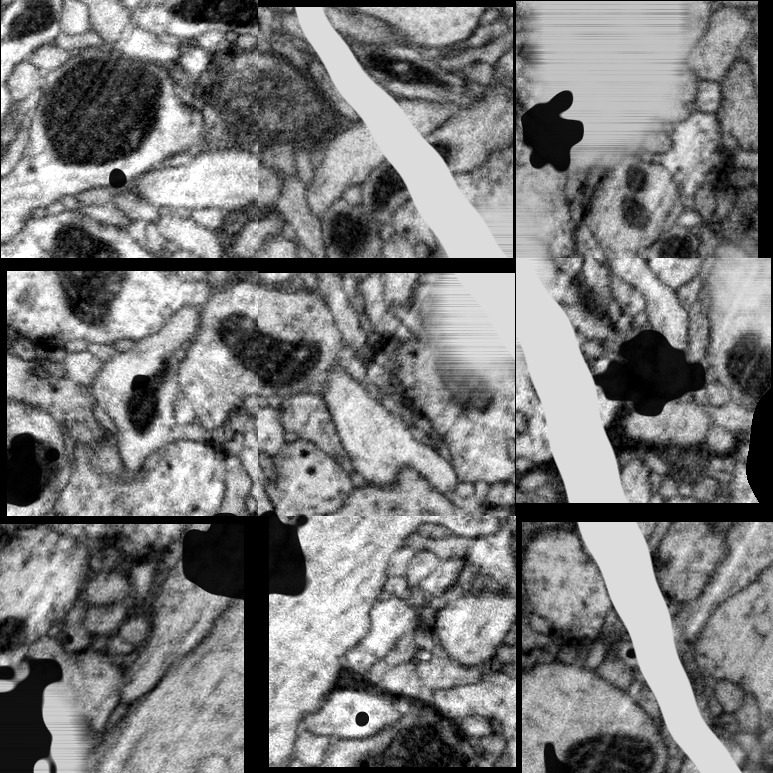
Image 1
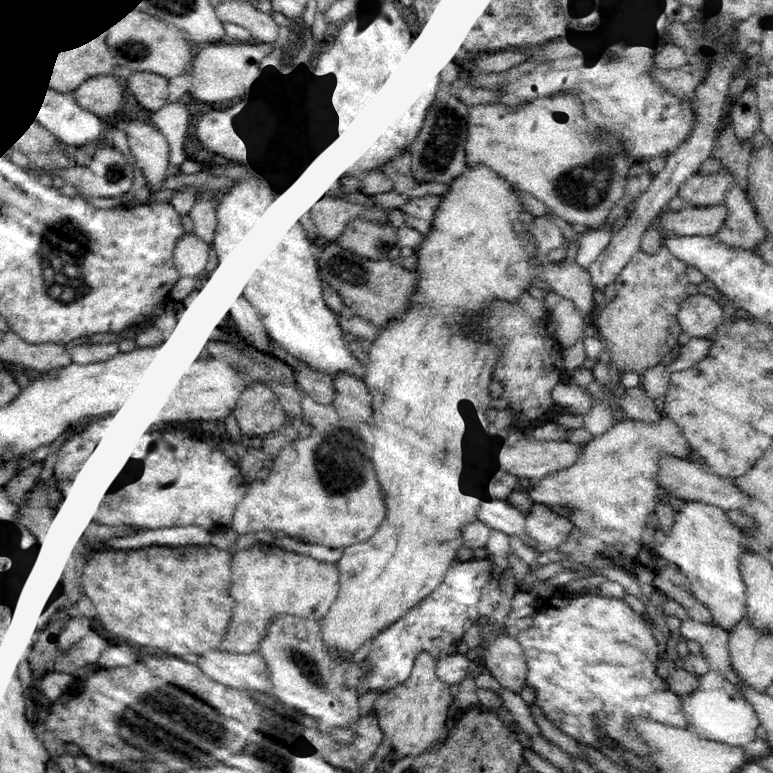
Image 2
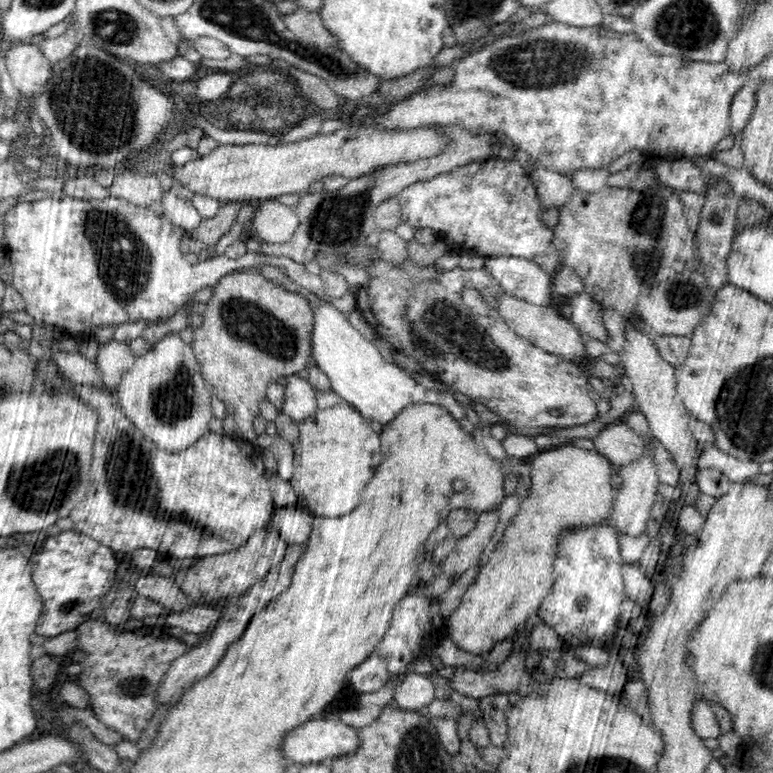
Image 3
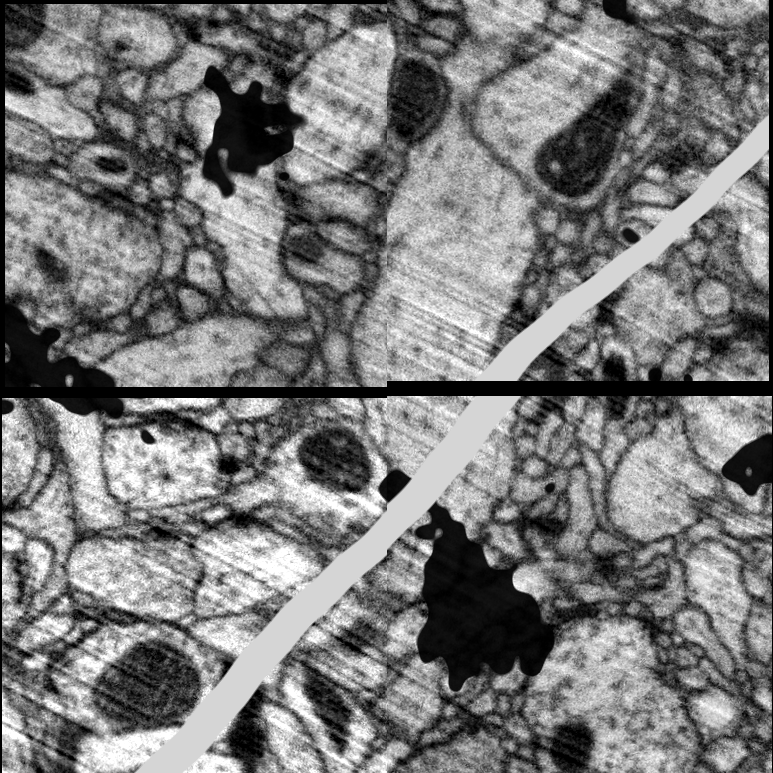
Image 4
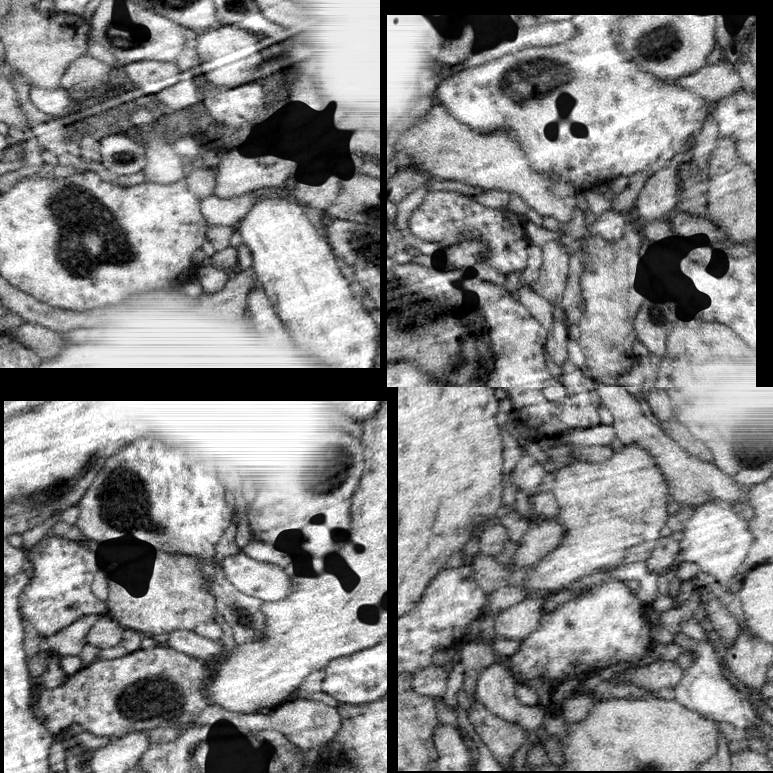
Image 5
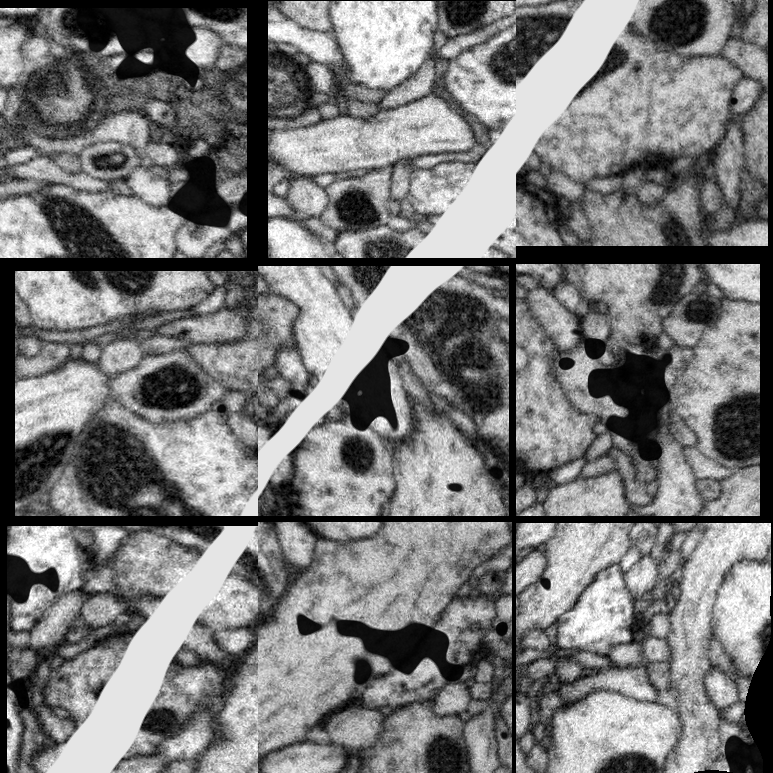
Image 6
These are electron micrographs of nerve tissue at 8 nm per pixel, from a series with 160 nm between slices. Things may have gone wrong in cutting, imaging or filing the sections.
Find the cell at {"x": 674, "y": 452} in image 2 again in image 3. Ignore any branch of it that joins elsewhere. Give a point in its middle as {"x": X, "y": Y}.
{"x": 573, "y": 485}

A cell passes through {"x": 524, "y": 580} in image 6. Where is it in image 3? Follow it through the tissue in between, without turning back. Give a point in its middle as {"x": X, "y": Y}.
{"x": 469, "y": 553}

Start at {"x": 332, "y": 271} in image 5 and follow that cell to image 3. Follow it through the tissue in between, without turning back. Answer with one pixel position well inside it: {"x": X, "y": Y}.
{"x": 355, "y": 370}

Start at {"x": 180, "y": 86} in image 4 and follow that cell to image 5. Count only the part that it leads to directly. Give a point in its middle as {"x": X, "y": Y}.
{"x": 230, "y": 56}

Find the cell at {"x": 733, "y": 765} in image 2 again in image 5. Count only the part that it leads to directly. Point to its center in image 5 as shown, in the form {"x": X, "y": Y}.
{"x": 636, "y": 756}

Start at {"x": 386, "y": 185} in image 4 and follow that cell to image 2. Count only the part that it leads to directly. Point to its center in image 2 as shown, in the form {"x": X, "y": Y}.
{"x": 397, "y": 170}

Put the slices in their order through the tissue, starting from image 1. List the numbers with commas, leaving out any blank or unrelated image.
1, 3, 6, 5, 2, 4

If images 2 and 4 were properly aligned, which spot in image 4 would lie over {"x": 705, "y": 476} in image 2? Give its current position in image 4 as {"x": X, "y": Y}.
{"x": 712, "y": 500}

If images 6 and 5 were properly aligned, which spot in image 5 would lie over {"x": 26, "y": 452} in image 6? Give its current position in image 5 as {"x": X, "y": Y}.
{"x": 50, "y": 478}

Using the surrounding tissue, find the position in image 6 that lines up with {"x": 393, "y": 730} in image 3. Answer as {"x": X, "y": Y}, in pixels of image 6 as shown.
{"x": 416, "y": 741}

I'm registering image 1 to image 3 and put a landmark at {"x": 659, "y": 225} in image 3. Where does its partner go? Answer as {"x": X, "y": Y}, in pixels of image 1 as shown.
{"x": 653, "y": 192}

